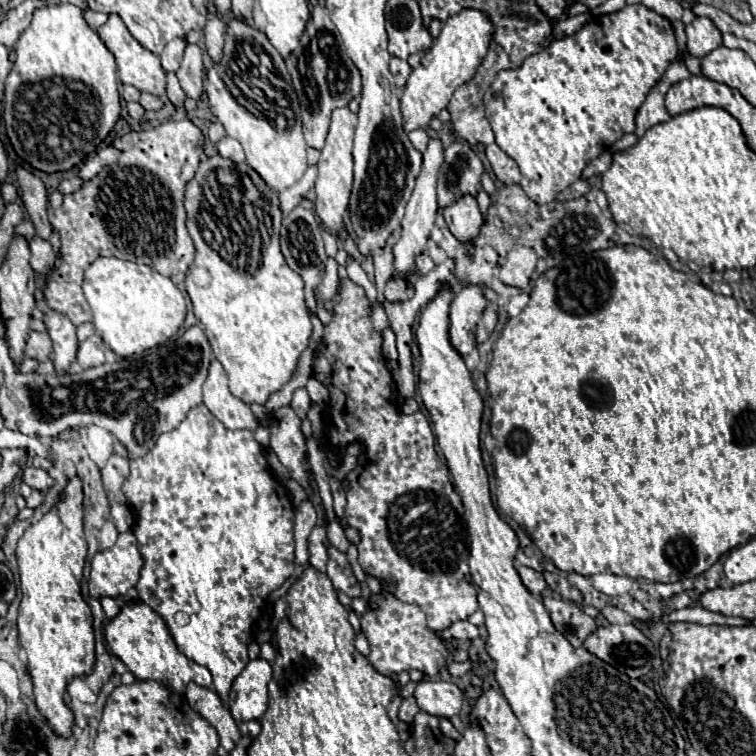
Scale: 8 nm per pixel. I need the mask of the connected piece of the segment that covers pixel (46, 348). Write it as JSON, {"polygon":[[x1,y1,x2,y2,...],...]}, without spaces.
{"polygon":[[30,332,30,338,26,342,24,354,28,358,36,358,38,362,44,362,44,360,48,360,50,352,52,352,50,336,48,334,40,334,40,332]]}

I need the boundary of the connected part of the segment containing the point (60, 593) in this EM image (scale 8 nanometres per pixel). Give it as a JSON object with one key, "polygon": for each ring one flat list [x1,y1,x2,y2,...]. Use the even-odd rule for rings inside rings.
{"polygon":[[70,478,66,498,40,522,32,524,18,540,16,558,20,568,22,602,18,614,18,640,28,656,28,672,34,684,34,700,40,714,60,738,72,736,74,714,68,706,66,688,74,678,92,674,95,637,90,606,80,594,80,578,86,560,82,530,82,480]]}

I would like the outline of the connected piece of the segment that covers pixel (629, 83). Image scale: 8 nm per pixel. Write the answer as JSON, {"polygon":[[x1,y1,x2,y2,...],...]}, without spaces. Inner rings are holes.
{"polygon":[[634,4,634,6,626,6,614,14,604,14,604,16,596,16,592,18,590,22,586,22,576,34,572,36,566,36,566,38,560,38,560,40,554,40,546,50,542,50,540,54,532,54,530,58,526,58,526,62,522,62,520,68,510,68,510,70,500,70,496,80,490,84,490,88,486,90,484,94,484,106,486,106,486,118,494,130,494,136,496,136,496,144,518,164,520,172,522,172,522,180,520,180,520,186,522,190,526,192,526,196,532,200,532,202,538,202,538,204,548,204,556,198,558,192,566,190,572,182,576,182,580,176,582,176,582,170,586,168,586,164,590,160,594,160,596,156,600,156,602,152,606,152,616,140,620,140,624,134,628,132,634,132,636,124,634,124,634,118,636,118,636,112,638,108,642,106,642,102,646,100,646,94,656,86,656,82,662,78,662,74,666,72,666,68,670,66,670,62,678,56,678,46,676,46,676,38,674,38,674,30,672,30,672,24,662,18,660,14,656,14,654,10,646,8,644,4]]}

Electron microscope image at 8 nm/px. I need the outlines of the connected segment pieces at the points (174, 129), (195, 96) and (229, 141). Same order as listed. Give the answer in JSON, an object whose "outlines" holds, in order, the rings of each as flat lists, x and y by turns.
{"outlines":[[[188,118,168,120,150,130,130,132,114,140,114,146,122,152,116,164,104,168,96,178,88,180,88,184,80,188,78,192,64,196,64,204,58,210,48,208,50,224,60,234,60,240,62,240,62,246,60,246,62,264,60,268,48,274,50,284,46,284,44,288,44,298,52,310,68,316,74,326,92,322,92,310,82,294,82,278,84,278,84,270,98,256,116,256,122,260,144,264,144,254,146,254,152,260,152,268,160,272,162,276,186,274,186,270,194,262,194,244,186,230,184,190,186,190,186,182,194,178,204,158,202,132]],[[188,44,184,52,184,60,176,72,182,90,186,92,188,98,200,102,204,84,202,84,202,74,204,74,204,62,202,62,202,48,196,44]],[[224,136,224,138,222,138,220,142,216,142,214,146,216,146,218,154,222,154,222,158,230,158,234,164,244,162,244,150,242,150,242,146,240,146,238,140,234,140,234,138,230,138,230,136]]]}

